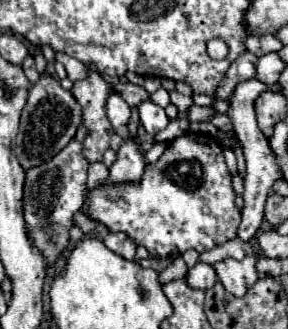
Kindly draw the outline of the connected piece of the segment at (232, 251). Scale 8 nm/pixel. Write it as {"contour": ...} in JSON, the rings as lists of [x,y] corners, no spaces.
{"contour":[[[235,238],[235,240],[229,240],[229,242],[221,244],[221,246],[215,246],[213,250],[203,252],[203,254],[201,254],[201,262],[213,266],[213,264],[219,262],[219,260],[225,260],[225,258],[241,260],[241,258],[245,258],[245,256],[249,256],[249,254],[257,256],[255,246],[253,246],[251,242],[241,242],[239,238]]]}

